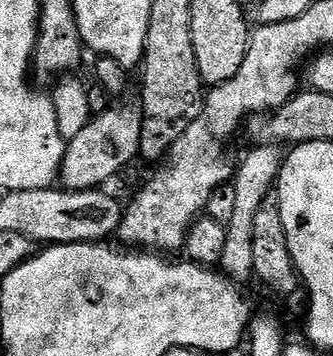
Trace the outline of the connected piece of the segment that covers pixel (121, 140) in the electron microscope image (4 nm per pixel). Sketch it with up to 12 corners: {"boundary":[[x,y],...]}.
{"boundary":[[142,108],[96,114],[67,144],[59,181],[98,190],[139,154]]}

